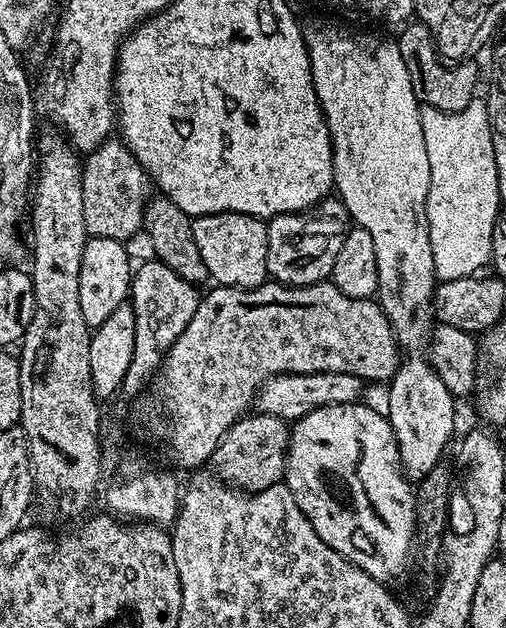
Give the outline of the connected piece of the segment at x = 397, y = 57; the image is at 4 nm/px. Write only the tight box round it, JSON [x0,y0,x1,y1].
[302,19,436,348]

